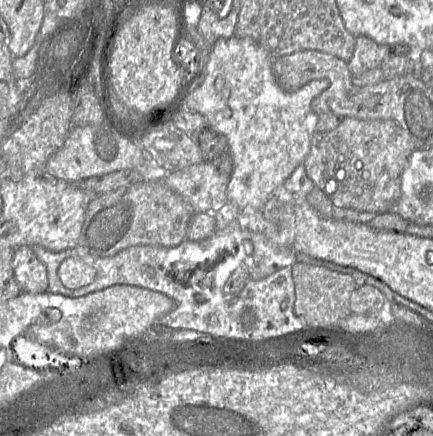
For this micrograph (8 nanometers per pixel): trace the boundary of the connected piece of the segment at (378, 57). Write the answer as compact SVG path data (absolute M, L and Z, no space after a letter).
M368 36L355 37L355 49L347 62L353 76L359 76L369 70L378 68L390 55L390 46L379 44Z

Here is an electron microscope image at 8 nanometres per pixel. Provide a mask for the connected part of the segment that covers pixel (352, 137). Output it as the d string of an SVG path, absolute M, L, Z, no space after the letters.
M342 118L340 124L327 132L316 131L311 138L310 152L303 165L308 177L332 202L342 208L364 212L385 213L394 210L400 198L403 170L416 148L408 133L390 120Z

